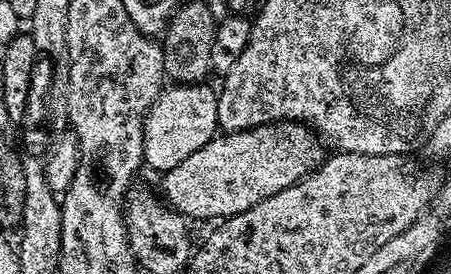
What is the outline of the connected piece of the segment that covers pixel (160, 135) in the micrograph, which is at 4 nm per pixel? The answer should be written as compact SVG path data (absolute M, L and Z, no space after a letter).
M173 83L165 87L159 98L152 104L152 109L148 112L148 117L144 119L144 164L152 167L157 174L163 174L174 170L178 162L185 158L190 158L194 150L202 150L206 142L210 142L218 132L218 102L216 101L218 92L215 87L207 88L207 83L199 84L178 84Z

